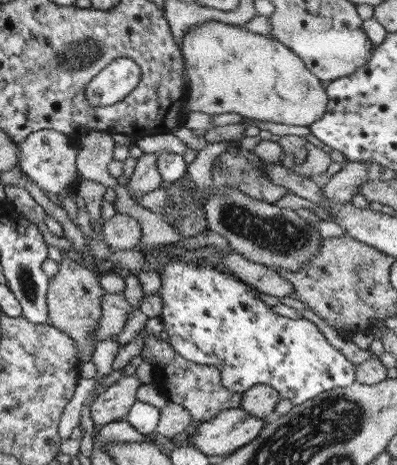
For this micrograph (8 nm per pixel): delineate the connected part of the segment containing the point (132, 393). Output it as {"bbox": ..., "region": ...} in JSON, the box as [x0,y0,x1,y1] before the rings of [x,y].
{"bbox":[90,374,141,428],"region":[[[134,374],[122,376],[103,389],[90,405],[90,416],[98,428],[125,419],[131,406],[138,400],[137,390],[141,381]]]}

